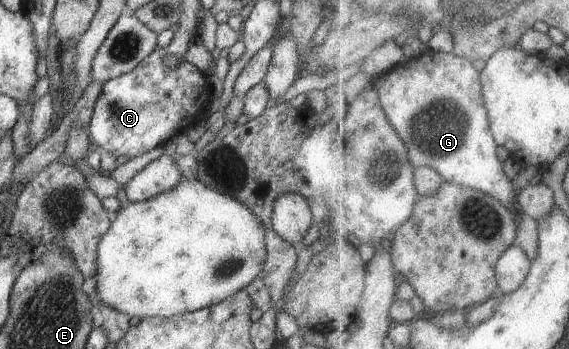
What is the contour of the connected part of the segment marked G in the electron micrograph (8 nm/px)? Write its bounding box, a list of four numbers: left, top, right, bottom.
[369,51,519,210]

